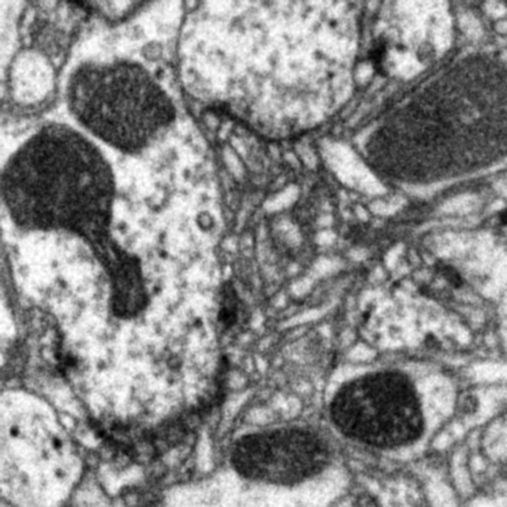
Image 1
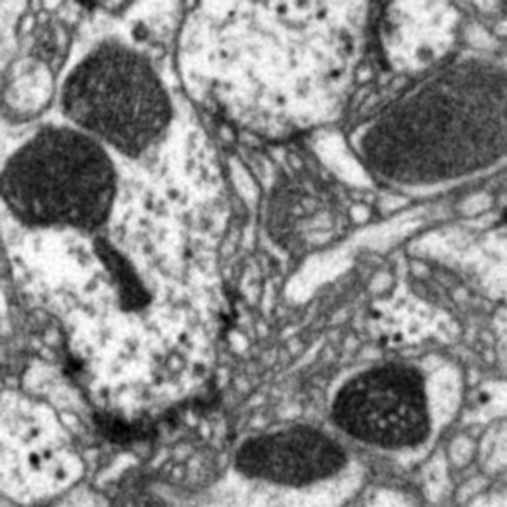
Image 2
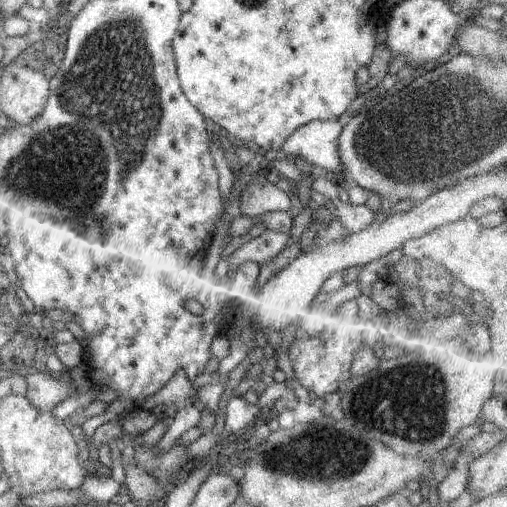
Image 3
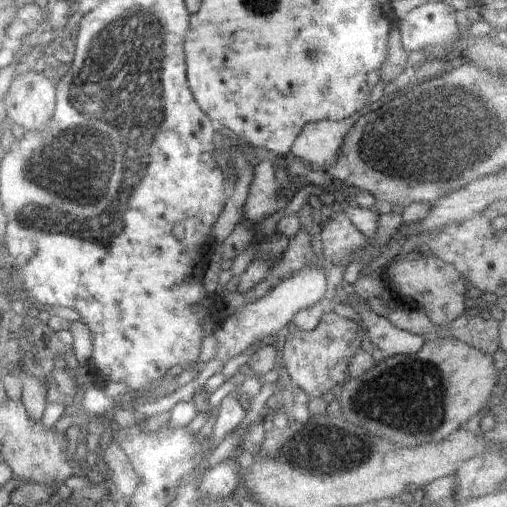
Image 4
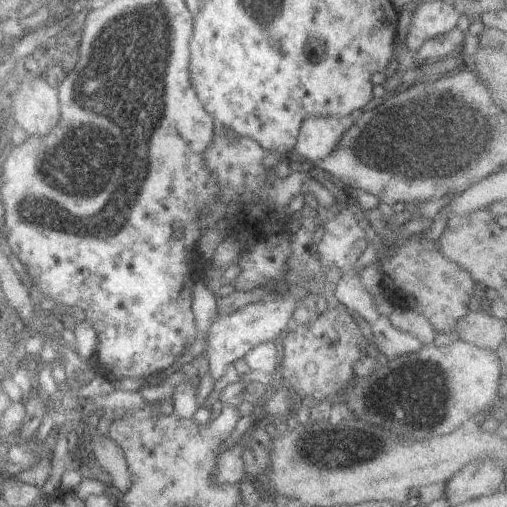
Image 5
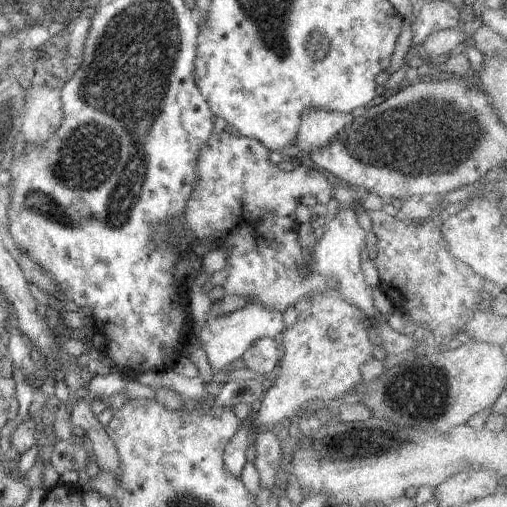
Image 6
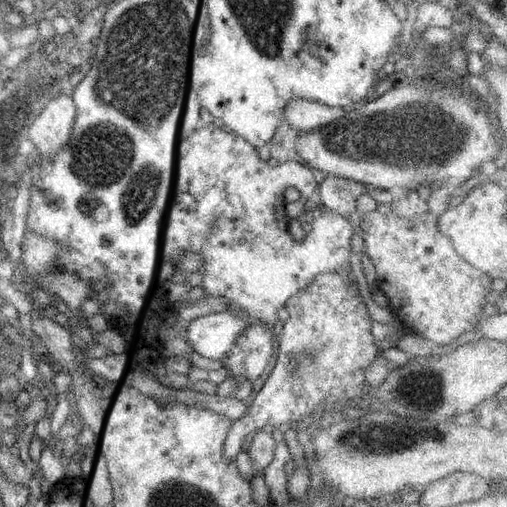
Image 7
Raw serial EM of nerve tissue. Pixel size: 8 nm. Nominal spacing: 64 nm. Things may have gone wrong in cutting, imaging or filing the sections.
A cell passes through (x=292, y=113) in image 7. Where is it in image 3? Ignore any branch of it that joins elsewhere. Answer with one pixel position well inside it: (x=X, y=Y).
(x=316, y=141)

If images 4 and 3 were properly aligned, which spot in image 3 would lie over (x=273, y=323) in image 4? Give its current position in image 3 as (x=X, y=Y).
(x=280, y=323)

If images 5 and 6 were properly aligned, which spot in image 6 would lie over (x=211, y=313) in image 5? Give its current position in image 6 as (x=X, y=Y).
(x=211, y=313)

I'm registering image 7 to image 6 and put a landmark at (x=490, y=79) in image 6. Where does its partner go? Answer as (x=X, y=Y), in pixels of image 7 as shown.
(x=485, y=78)

